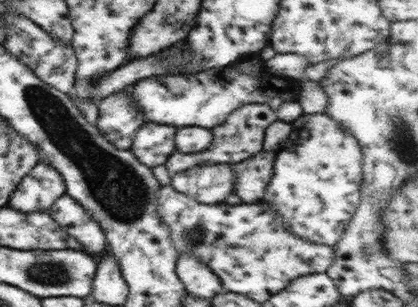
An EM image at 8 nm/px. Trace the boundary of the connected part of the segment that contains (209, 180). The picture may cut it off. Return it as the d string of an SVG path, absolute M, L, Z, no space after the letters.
M205 164L191 168L187 172L179 172L172 176L171 186L179 192L193 197L197 202L215 204L225 203L225 199L234 192L234 186L237 181L233 178L232 164Z

